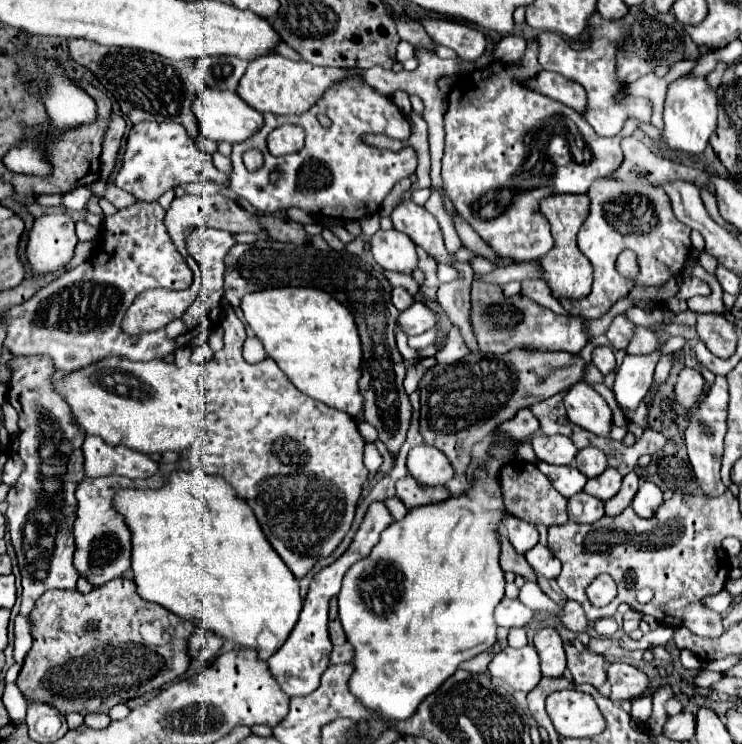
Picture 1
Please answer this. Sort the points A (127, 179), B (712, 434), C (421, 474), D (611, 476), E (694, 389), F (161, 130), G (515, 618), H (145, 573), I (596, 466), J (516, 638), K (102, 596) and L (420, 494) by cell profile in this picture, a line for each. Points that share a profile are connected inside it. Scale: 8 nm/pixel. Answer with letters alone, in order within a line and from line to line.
A F
B
C
D
E
G
H
I
J
K
L

